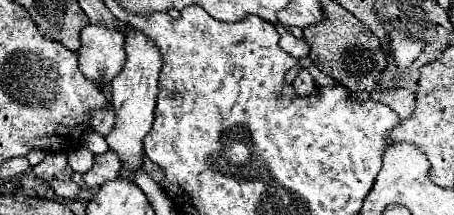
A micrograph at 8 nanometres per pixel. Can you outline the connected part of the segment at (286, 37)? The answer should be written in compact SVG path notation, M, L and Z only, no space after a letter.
M278 26L278 32L280 32L280 48L284 52L288 52L295 58L302 58L309 55L310 47L304 40L298 40L294 38L290 32L286 32L282 26Z

